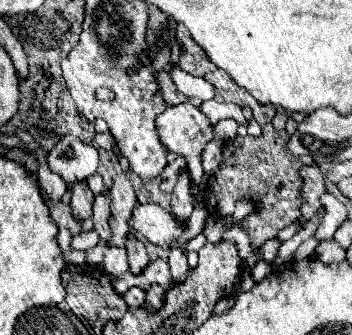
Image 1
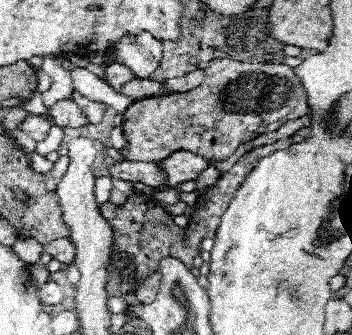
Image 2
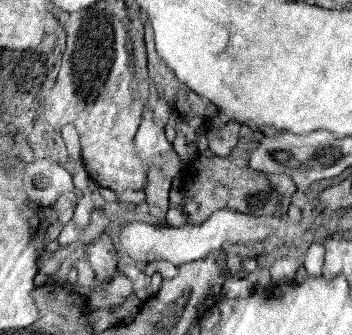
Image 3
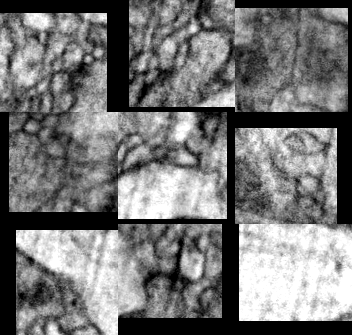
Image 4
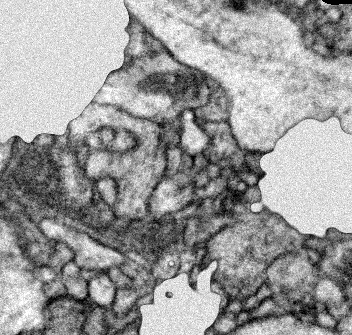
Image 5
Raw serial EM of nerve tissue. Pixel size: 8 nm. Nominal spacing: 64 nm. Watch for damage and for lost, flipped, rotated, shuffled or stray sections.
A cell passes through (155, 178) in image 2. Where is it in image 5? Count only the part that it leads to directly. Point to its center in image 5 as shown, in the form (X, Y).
(165, 271)

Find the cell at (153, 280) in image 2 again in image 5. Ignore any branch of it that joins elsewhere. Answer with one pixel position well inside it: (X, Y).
(291, 280)

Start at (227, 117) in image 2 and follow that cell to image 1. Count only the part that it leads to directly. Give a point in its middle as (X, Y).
(115, 32)

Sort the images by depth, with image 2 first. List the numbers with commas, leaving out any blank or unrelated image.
2, 3, 1, 4, 5

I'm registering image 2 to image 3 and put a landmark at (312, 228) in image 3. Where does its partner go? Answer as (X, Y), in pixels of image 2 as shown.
(92, 321)

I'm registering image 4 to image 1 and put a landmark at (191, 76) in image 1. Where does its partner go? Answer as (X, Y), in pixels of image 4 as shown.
(63, 332)

